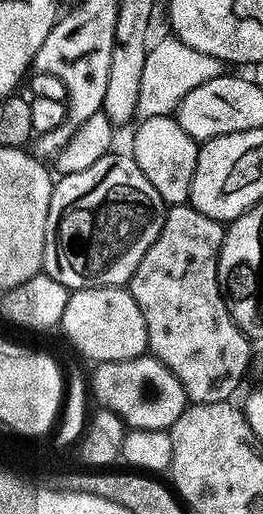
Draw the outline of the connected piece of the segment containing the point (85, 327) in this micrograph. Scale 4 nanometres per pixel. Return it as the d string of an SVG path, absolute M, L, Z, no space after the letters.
M97 286L86 290L73 290L68 295L68 303L64 309L63 316L60 317L58 325L59 333L64 333L64 338L81 354L84 358L89 358L92 362L126 362L135 361L145 355L147 339L124 338L128 334L128 329L138 322L138 311L136 302L131 293L124 288L113 288L110 286Z

